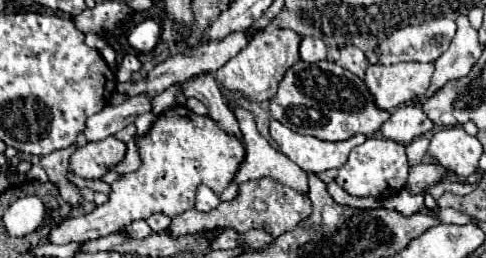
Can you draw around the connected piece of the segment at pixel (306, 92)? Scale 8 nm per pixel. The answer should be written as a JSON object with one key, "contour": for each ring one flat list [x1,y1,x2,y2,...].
{"contour":[[327,60,315,64,299,62,291,68,279,84,277,94,271,98,269,110,275,120,293,132,309,134,327,142,347,140,355,134,373,136,391,116,387,110,375,106,375,100,361,78]]}

